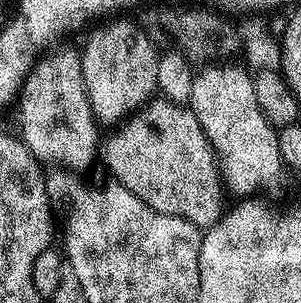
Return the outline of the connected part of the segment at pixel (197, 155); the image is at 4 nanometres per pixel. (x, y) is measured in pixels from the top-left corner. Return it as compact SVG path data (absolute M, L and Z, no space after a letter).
M152 98L112 131L116 130L102 140L102 160L104 156L111 179L156 212L185 219L198 229L212 228L224 217L224 177L216 152L191 107Z

